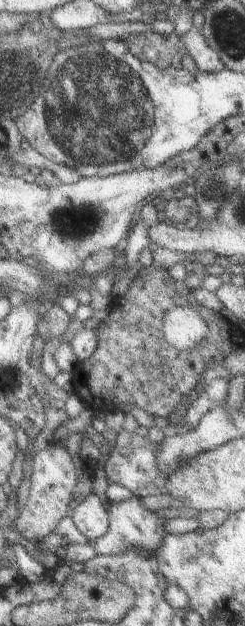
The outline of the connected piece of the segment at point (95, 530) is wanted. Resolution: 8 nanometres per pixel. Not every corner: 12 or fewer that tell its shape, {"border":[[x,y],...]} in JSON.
{"border":[[90,492],[68,512],[89,541],[109,526],[102,501]]}

